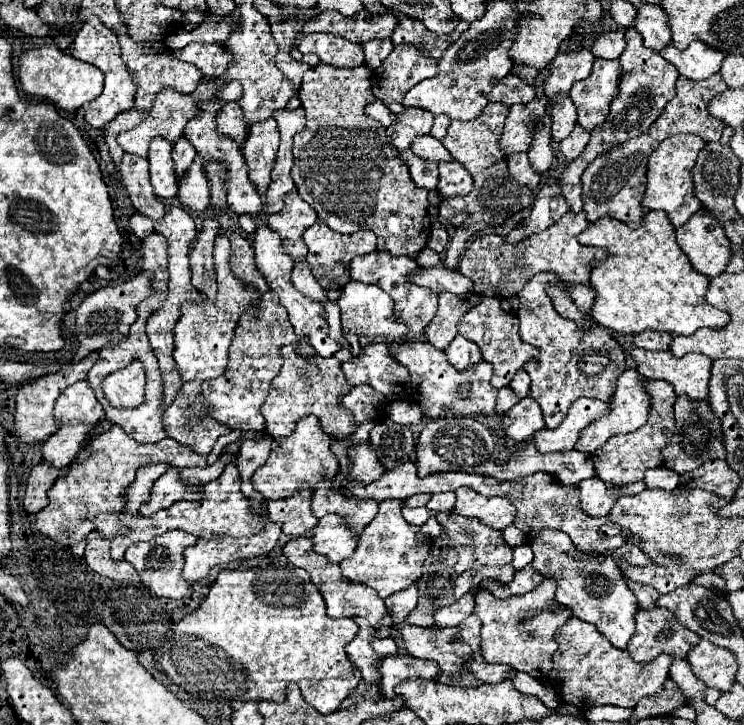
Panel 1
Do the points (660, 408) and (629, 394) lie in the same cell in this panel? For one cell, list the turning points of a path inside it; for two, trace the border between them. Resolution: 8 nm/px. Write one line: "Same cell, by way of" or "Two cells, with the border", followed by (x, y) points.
Two cells, with the border (590, 454), (603, 447), (611, 437), (632, 433), (639, 429), (639, 427), (647, 424), (651, 410), (651, 398), (647, 391), (645, 391), (643, 379)

